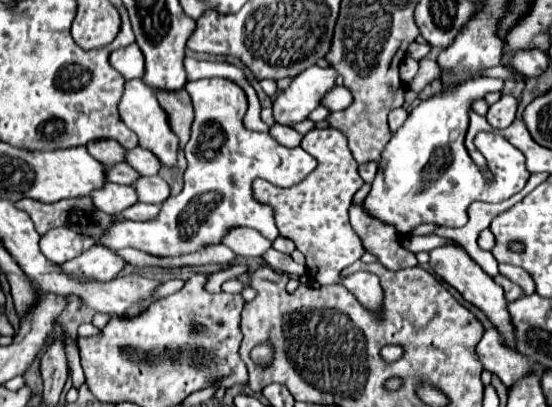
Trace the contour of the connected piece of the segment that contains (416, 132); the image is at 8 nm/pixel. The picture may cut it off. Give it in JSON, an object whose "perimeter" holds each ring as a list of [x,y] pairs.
{"perimeter":[[[472,78],[458,86],[444,88],[442,92],[420,102],[410,112],[404,126],[394,132],[382,152],[380,170],[372,182],[370,194],[364,200],[366,210],[372,216],[392,224],[398,232],[408,234],[414,226],[424,222],[454,228],[464,226],[468,222],[468,206],[472,202],[504,202],[520,192],[526,186],[530,172],[524,168],[524,178],[520,178],[522,154],[512,148],[502,134],[480,132],[474,138],[474,146],[488,160],[488,170],[493,174],[494,184],[486,184],[464,146],[472,104],[490,92],[502,92],[502,88],[504,80],[500,78]]]}

